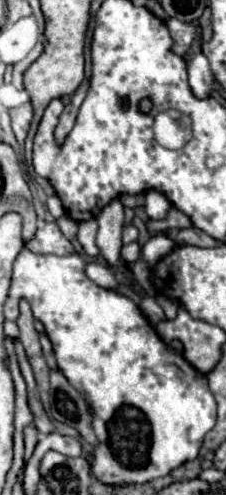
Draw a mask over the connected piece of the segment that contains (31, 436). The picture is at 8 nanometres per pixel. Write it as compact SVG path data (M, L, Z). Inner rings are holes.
M35 425L25 427L25 455L33 453L33 449L37 445L37 435L39 435L39 431L37 431Z

